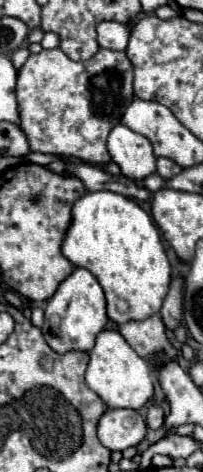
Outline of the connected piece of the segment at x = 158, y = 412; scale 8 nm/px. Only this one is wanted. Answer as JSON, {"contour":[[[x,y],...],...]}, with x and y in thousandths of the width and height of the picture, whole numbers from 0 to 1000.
{"contour":[[[793,858],[734,862],[734,871],[724,871],[724,900],[734,900],[734,909],[783,909],[803,900],[803,892],[813,892],[803,862]]]}

